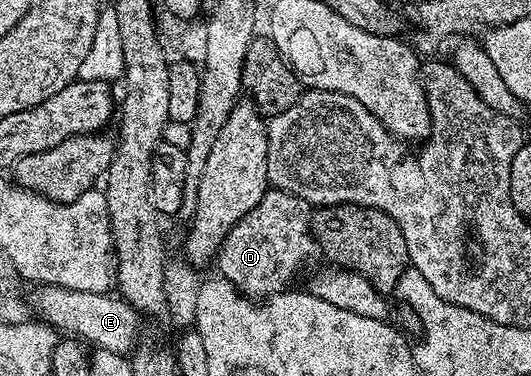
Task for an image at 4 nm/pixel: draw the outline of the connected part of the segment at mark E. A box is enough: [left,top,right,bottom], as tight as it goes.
[35,284,142,355]

